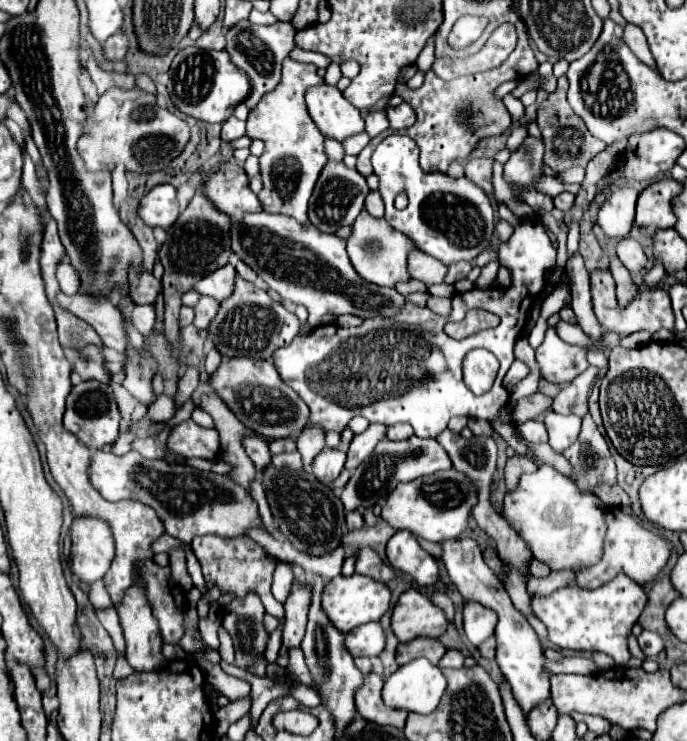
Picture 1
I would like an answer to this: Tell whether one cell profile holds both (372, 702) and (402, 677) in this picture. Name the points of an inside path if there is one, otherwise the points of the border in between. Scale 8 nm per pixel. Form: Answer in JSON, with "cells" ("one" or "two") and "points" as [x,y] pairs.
{"cells":"two","points":[[385,678],[384,686],[381,692],[382,701],[384,701],[384,703],[388,707],[392,707],[392,709],[403,709],[404,711],[409,712]]}

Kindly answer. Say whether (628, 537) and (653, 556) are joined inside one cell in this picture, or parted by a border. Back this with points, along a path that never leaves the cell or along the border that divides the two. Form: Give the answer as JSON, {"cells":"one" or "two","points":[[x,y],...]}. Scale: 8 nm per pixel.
{"cells":"one","points":[[644,541]]}

